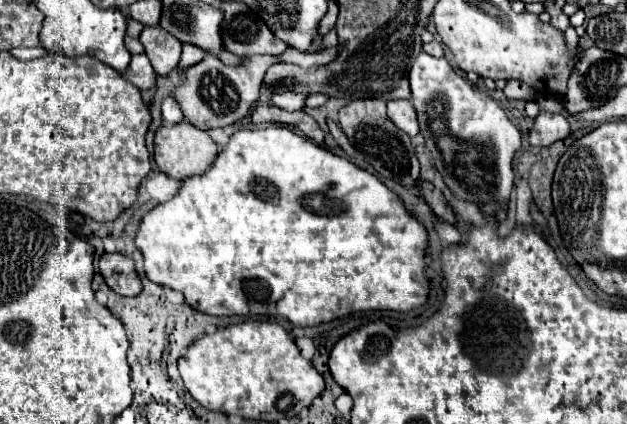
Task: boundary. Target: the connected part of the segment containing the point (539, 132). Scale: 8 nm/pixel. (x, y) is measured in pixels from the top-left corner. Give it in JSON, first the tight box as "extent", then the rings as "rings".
{"extent":[530,112,570,146],"rings":[[[540,112],[534,118],[534,126],[530,130],[530,144],[532,146],[550,146],[570,134],[570,124],[562,114],[554,112]]]}

